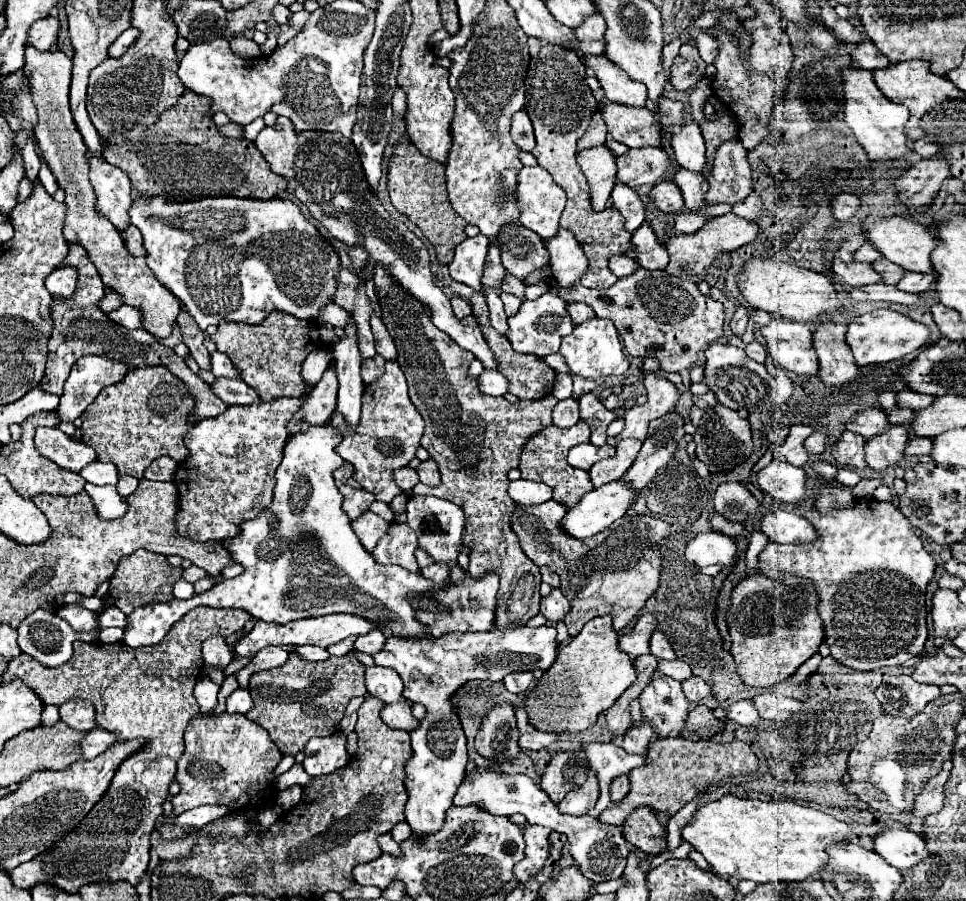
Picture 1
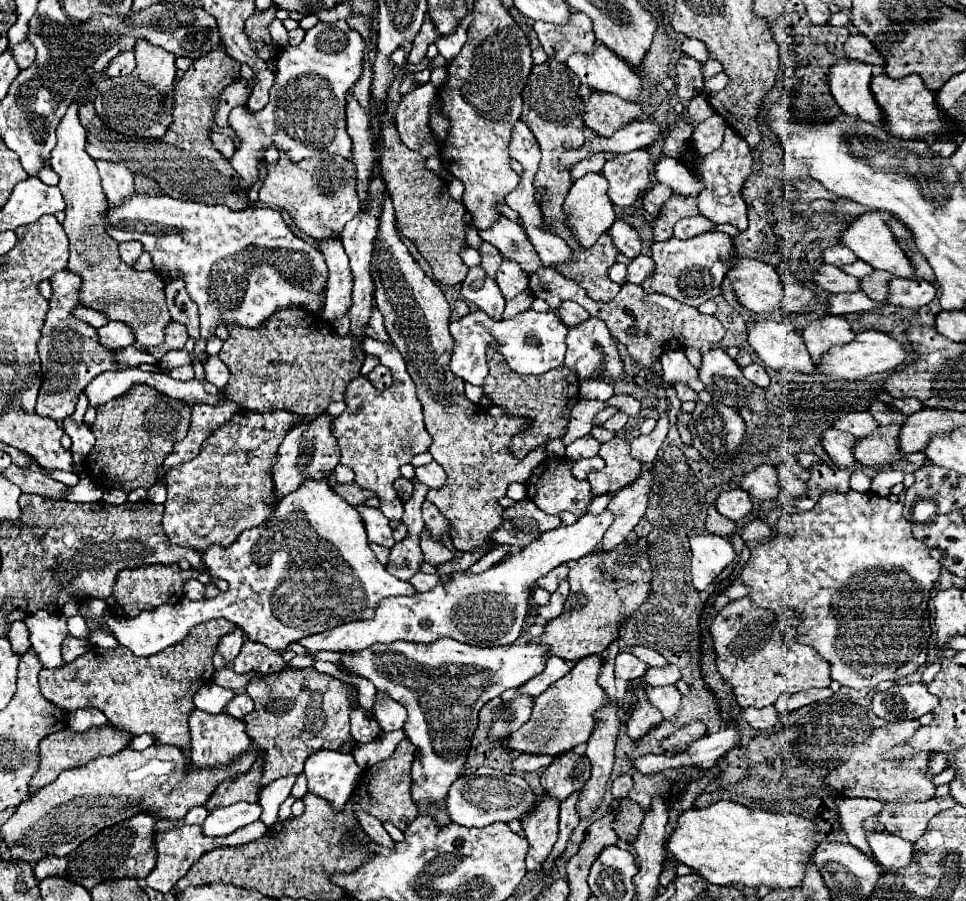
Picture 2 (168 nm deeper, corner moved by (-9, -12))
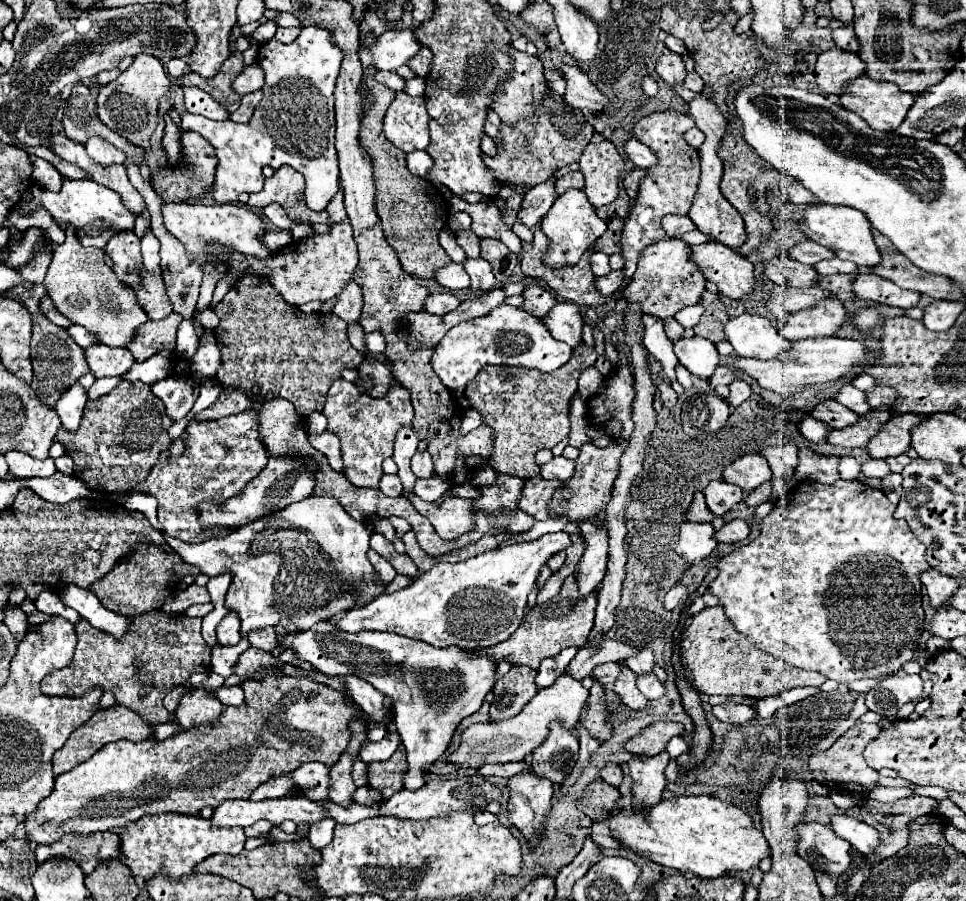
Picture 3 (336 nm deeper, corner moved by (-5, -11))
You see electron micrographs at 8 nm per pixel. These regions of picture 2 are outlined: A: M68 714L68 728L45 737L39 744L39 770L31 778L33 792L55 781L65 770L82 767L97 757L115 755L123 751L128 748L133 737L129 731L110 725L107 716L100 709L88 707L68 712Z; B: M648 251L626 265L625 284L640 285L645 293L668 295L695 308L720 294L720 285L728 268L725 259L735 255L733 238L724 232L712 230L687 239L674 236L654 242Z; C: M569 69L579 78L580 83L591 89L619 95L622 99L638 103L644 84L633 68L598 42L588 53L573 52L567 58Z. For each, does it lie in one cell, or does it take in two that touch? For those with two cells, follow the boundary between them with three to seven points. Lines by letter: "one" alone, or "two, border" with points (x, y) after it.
A: two, border (108, 724), (92, 726), (81, 732), (67, 728)
B: two, border (649, 252), (653, 262), (653, 270), (640, 284)
C: one

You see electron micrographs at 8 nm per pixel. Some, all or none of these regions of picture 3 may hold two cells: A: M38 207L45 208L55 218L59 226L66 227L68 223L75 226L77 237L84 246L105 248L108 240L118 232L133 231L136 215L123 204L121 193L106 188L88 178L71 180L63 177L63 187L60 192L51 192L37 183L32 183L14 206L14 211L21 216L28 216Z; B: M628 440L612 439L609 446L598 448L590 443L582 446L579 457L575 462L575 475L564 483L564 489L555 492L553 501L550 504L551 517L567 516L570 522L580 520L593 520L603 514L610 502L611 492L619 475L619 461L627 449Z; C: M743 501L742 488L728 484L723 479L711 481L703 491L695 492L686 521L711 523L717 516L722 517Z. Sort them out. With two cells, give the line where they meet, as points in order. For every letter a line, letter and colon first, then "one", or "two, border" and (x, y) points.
A: one
B: one
C: two, border (702, 491), (707, 507), (716, 516)

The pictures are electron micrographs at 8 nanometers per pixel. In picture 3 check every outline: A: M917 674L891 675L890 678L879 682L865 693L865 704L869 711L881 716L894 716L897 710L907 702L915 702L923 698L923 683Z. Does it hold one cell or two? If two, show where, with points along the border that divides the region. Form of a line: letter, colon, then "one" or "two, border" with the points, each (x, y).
A: one

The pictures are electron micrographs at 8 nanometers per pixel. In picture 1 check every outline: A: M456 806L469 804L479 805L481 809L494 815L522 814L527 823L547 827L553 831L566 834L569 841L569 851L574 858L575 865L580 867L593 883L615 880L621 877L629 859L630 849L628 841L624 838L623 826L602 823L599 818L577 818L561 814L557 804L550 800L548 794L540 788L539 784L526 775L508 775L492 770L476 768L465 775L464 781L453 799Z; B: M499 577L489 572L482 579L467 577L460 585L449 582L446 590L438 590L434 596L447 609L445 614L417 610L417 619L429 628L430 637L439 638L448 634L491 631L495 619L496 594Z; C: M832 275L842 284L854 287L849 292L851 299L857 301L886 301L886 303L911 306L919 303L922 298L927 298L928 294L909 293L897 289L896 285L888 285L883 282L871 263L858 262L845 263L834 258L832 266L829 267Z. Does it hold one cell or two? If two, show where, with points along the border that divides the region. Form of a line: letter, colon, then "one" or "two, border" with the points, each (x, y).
A: one
B: one
C: two, border (882, 282), (868, 284), (854, 288)

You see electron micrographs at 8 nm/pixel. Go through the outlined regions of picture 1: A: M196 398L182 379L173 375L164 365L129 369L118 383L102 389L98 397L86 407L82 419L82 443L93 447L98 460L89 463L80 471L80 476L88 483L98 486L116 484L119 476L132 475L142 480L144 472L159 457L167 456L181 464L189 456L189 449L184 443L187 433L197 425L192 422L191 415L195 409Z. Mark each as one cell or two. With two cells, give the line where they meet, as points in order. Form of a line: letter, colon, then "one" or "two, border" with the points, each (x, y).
A: two, border (98, 460), (111, 462), (116, 467), (118, 476)

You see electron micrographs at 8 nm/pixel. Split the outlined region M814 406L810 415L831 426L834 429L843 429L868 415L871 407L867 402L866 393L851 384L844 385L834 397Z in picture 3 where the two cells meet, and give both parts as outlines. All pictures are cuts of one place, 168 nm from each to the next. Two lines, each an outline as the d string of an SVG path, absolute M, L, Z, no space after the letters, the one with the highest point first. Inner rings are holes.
M851 384L844 385L834 397L836 402L849 408L852 412L859 413L859 416L866 416L870 413L871 407L867 402L866 393L855 388Z
M829 399L814 406L810 415L834 429L843 429L860 420L859 413L852 412L840 402L836 402L836 399Z

